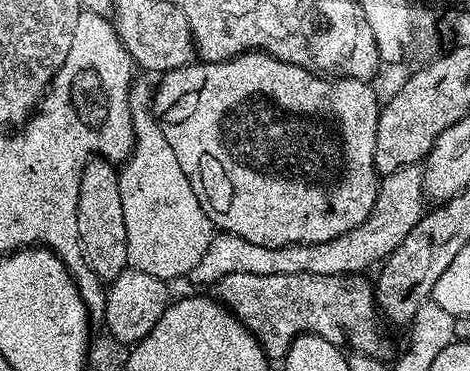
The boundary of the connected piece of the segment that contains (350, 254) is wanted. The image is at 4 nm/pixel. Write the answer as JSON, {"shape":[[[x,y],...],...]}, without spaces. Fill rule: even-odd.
{"shape":[[[416,165],[404,167],[379,180],[370,217],[362,221],[362,225],[350,229],[350,233],[329,243],[299,243],[289,247],[263,247],[237,235],[220,233],[213,238],[206,253],[202,253],[202,261],[198,261],[198,265],[192,270],[191,282],[215,285],[230,273],[346,275],[367,272],[368,263],[379,264],[387,259],[389,253],[402,245],[402,237],[406,237],[406,233],[410,233],[410,229],[418,225],[420,216],[426,210],[426,203],[423,202],[425,203],[422,198],[421,168]]]}

